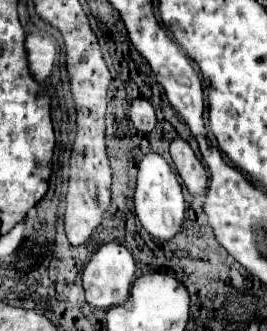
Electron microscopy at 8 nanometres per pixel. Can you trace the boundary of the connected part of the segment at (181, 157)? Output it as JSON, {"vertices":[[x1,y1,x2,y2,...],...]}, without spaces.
{"vertices":[[175,138,171,142,171,146,169,146,169,154,171,154,171,160,173,160,175,168,177,168,177,174,181,176,187,190,193,196,205,194,207,172,205,172,205,166,201,164,201,160,191,150,191,146,185,140]]}

